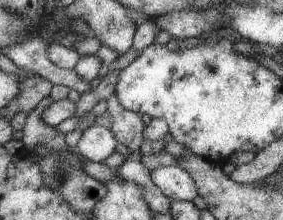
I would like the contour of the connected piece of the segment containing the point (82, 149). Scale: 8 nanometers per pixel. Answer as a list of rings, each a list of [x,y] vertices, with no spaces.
[[[91,125],[85,128],[76,143],[76,153],[91,162],[102,163],[115,150],[113,133],[105,127]]]

